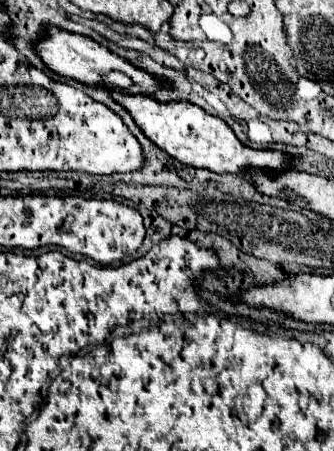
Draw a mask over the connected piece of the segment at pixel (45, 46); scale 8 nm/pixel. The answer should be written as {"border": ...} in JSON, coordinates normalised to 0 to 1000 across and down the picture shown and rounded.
{"border":[[[141,60],[135,64],[135,86],[123,86],[123,95],[111,95],[111,122],[117,131],[135,140],[135,149],[147,149],[159,162],[171,166],[189,166],[189,171],[213,171],[213,175],[231,175],[254,188],[272,188],[272,193],[308,193],[308,197],[326,197],[314,184],[308,184],[308,166],[326,162],[326,157],[362,157],[374,162],[386,175],[392,175],[392,193],[380,197],[380,206],[392,211],[458,211],[470,197],[482,197],[482,184],[446,166],[440,157],[428,153],[410,153],[398,149],[386,135],[350,126],[344,118],[332,118],[326,109],[302,104],[296,95],[284,95],[272,82],[254,82],[254,78],[231,78],[231,73],[207,73],[207,69],[183,69],[177,60]]]}

